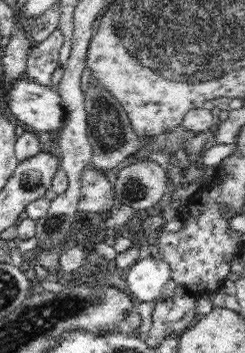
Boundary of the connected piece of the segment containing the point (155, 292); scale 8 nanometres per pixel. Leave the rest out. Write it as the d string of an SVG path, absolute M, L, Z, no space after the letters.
M149 257L130 268L127 283L133 295L142 303L160 300L162 289L170 279L169 264L162 258Z

